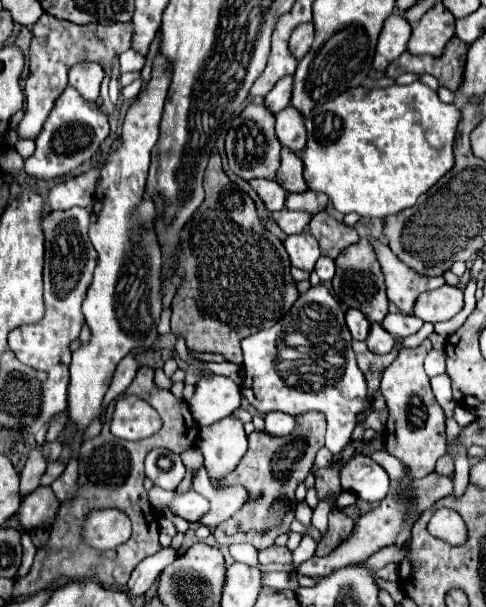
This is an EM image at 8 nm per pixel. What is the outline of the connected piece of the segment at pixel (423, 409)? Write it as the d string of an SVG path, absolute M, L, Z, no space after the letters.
M425 339L415 349L401 349L397 359L385 369L381 379L381 391L389 407L389 419L385 425L387 451L397 457L413 479L429 475L435 469L439 457L445 455L445 415L429 385L429 377L423 369L423 359L431 351L431 341Z

